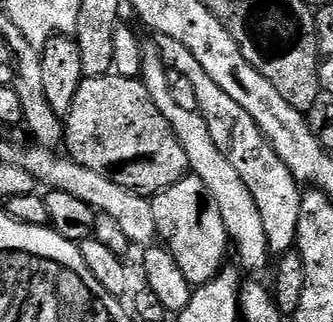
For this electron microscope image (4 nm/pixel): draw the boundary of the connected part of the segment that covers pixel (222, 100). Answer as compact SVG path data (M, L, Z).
M159 35L154 44L162 55L165 65L169 70L181 73L186 80L192 84L196 92L198 111L206 119L206 127L210 127L210 136L213 137L218 151L230 159L234 171L242 175L242 183L250 187L250 195L254 195L254 203L258 207L258 215L262 215L262 223L266 226L266 239L268 246L272 248L273 254L283 255L296 244L296 232L298 231L298 211L300 210L300 199L302 186L299 181L290 175L290 169L270 147L270 143L262 135L258 123L250 119L250 115L244 108L238 107L206 71L202 71L202 63L190 55L190 51L182 43L170 39L170 35Z

